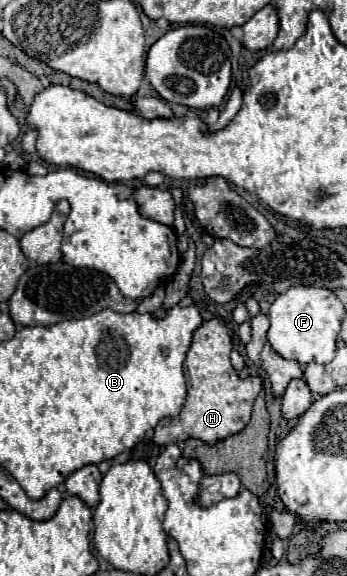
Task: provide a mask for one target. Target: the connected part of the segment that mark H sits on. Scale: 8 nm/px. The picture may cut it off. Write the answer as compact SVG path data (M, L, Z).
M219 318L205 320L195 332L186 354L184 371L187 379L187 397L179 416L161 420L155 428L155 444L167 446L187 438L201 438L207 444L215 444L227 436L241 432L249 418L251 406L261 392L261 378L241 380L231 366L229 354L233 350L231 336Z

